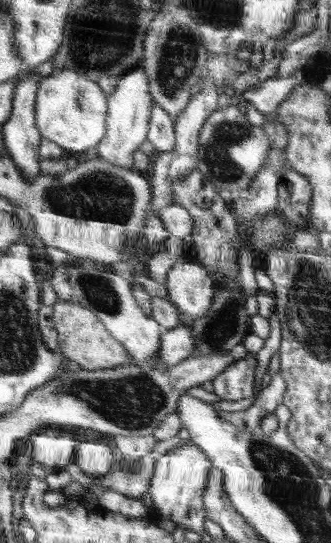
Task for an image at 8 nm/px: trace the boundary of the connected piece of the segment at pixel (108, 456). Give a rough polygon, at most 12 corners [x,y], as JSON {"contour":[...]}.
{"contour":[[79,441],[73,462],[92,477],[119,462],[110,444]]}

